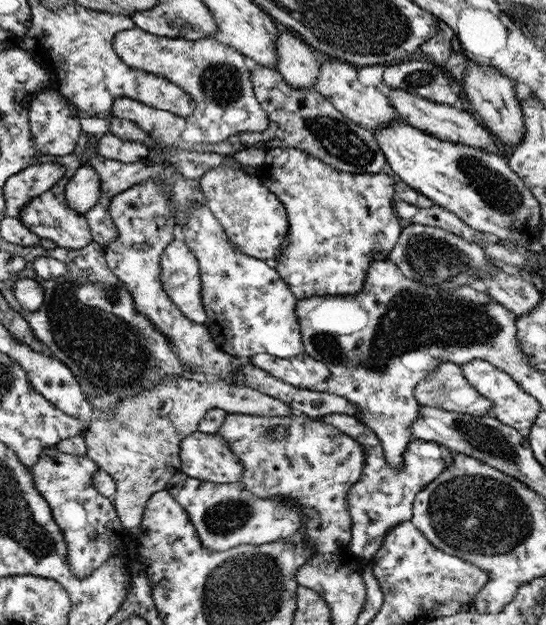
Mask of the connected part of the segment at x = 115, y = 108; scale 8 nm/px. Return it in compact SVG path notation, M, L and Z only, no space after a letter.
M134 26L132 29L114 34L113 48L116 55L131 68L165 77L175 83L174 85L178 85L184 93L193 97L196 109L188 117L178 117L169 111L143 104L141 100L132 97L116 98L111 107L111 114L136 122L138 127L153 139L153 143L162 146L144 145L141 141L122 139L107 130L98 137L96 156L115 159L122 163L166 164L175 167L163 155L168 146L191 152L214 152L209 151L212 144L226 141L232 135L267 129L270 119L253 91L252 71L246 57L228 44L214 38L196 41L165 38Z

